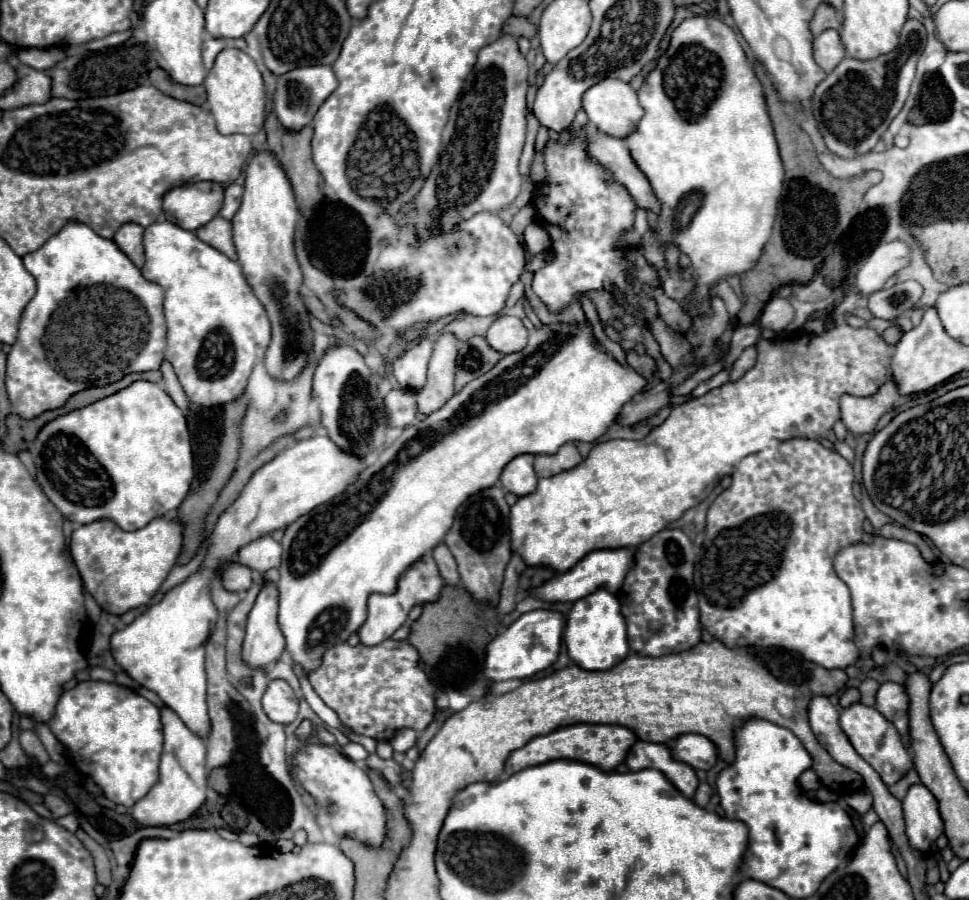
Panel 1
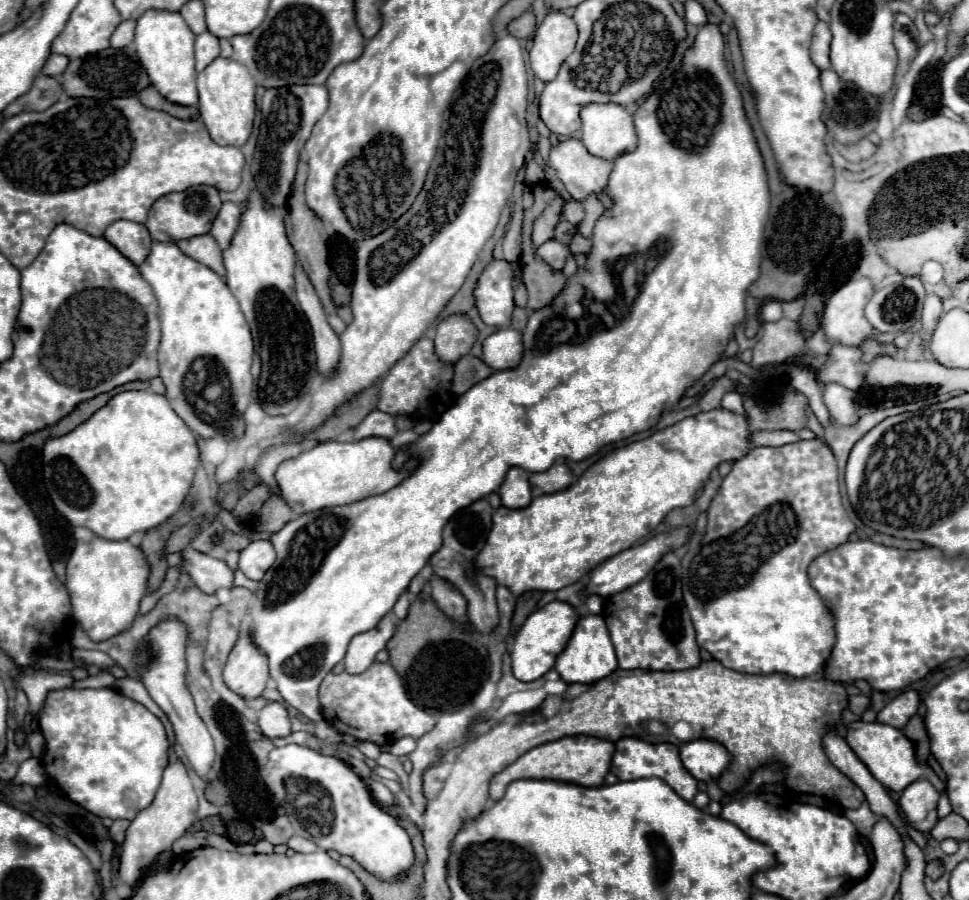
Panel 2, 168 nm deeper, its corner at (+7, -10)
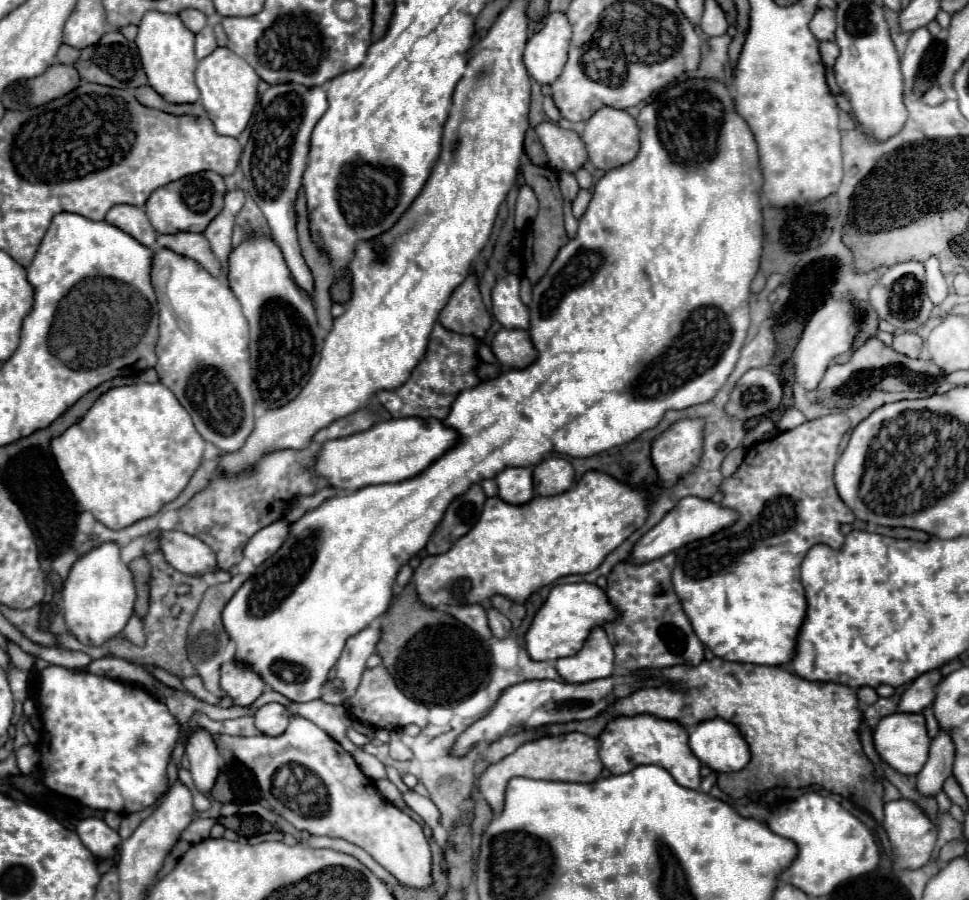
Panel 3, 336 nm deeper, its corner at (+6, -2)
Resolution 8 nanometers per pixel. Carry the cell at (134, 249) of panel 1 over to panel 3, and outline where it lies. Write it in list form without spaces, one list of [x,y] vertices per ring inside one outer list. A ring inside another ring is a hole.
[[[133,205],[111,207],[107,217],[105,217],[105,221],[115,225],[115,227],[119,227],[121,231],[131,235],[133,239],[137,239],[145,247],[153,247],[155,245],[157,231],[153,231],[153,225],[149,223],[145,211],[139,209],[139,207],[133,207]]]

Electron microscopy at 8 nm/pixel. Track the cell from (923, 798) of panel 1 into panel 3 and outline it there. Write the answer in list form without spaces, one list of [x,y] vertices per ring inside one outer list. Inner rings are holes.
[[[939,731],[939,735],[931,741],[929,759],[925,767],[917,773],[917,791],[923,797],[935,797],[941,791],[943,781],[951,777],[953,755],[953,741],[945,731]]]

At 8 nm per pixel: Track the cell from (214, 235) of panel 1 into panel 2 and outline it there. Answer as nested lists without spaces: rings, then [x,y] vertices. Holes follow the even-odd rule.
[[[198,235],[198,237],[192,237],[192,239],[184,239],[184,241],[176,243],[176,245],[188,257],[204,263],[206,267],[210,267],[212,271],[216,271],[220,277],[226,275],[224,265],[222,265],[222,249],[212,239],[212,235]]]

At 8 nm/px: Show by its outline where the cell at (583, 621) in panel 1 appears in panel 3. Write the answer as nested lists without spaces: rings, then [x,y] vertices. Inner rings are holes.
[[[593,627],[583,649],[571,657],[557,659],[557,671],[567,683],[587,683],[613,675],[613,645],[603,627]]]

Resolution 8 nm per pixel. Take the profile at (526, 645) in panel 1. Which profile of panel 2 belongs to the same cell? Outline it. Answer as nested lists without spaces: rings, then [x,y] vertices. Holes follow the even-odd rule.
[[[552,601],[542,609],[534,611],[518,631],[514,647],[510,651],[514,675],[520,681],[536,681],[544,673],[548,673],[556,663],[556,655],[564,651],[564,643],[568,643],[568,635],[572,635],[572,627],[576,627],[578,617],[580,615],[576,613],[576,609],[564,601]]]

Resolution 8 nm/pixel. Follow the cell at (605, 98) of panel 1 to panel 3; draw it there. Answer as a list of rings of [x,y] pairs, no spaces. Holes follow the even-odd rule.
[[[601,107],[587,121],[581,139],[583,139],[585,147],[587,147],[589,161],[595,167],[607,171],[607,169],[619,167],[621,163],[631,161],[637,155],[637,151],[639,151],[639,137],[637,135],[639,135],[637,123],[635,123],[635,119],[627,111],[615,109],[615,107]]]

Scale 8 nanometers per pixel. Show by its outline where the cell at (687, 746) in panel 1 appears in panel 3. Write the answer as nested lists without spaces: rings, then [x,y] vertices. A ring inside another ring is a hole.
[[[723,719],[703,721],[693,727],[689,731],[689,747],[701,763],[719,773],[739,771],[751,759],[749,747],[737,727]]]

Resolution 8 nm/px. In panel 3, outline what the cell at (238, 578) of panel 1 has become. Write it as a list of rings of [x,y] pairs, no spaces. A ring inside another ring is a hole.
[[[163,531],[161,551],[167,563],[185,575],[205,575],[219,569],[215,551],[183,531]]]

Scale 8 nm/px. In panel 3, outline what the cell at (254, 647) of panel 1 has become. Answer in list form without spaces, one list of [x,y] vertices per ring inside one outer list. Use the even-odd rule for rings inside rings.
[[[229,661],[221,667],[221,689],[233,697],[235,705],[251,705],[265,689],[265,681],[247,663]]]

